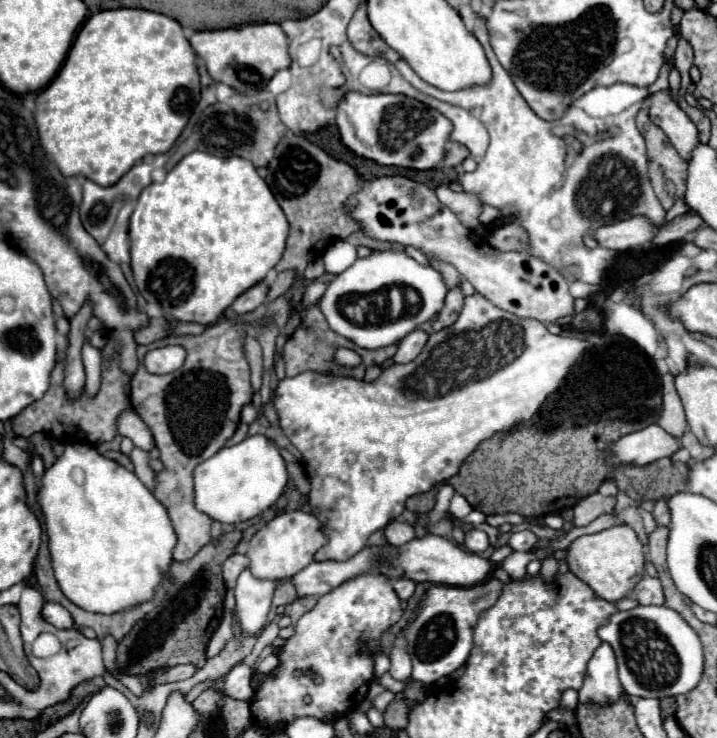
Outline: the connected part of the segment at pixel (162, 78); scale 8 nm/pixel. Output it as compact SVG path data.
M118 8L118 10L102 10L88 18L88 22L78 32L58 76L42 92L38 92L34 118L38 124L42 148L46 148L46 156L50 156L50 160L54 160L54 164L58 164L58 168L62 168L66 176L82 174L100 186L112 186L146 154L166 154L176 142L176 138L182 134L182 130L186 128L190 114L198 102L200 102L200 74L198 74L198 64L196 64L196 52L186 40L182 26L174 18L158 14L158 12L150 12L142 8Z

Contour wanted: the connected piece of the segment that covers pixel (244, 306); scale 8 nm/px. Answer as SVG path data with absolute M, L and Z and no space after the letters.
M258 282L258 284L254 284L250 290L246 290L244 294L240 294L230 308L232 308L236 314L252 312L252 310L256 310L258 306L264 304L266 296L268 296L268 284L266 284L266 282Z

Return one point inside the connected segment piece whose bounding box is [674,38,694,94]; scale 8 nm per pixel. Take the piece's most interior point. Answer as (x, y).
(683, 59)

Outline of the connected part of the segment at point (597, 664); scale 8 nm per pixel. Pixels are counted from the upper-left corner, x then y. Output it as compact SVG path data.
M600 644L594 656L588 660L588 672L580 688L580 704L600 704L608 706L622 698L624 688L618 678L616 658L608 644Z

